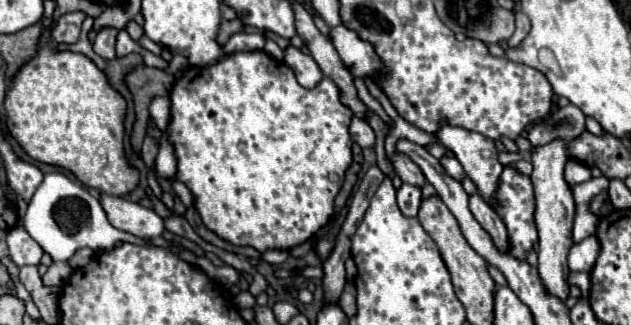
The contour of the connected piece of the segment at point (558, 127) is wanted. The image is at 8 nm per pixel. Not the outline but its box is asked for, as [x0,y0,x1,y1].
[529,104,585,148]

